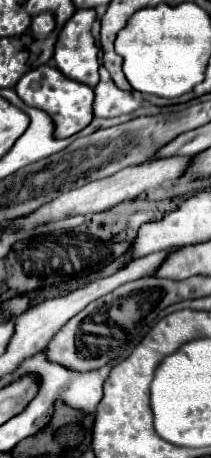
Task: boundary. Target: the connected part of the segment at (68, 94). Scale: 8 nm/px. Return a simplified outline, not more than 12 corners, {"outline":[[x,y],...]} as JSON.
{"outline":[[52,64],[26,72],[18,96],[68,138],[92,120],[94,90]]}

